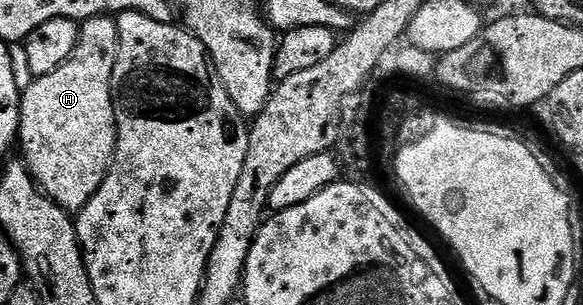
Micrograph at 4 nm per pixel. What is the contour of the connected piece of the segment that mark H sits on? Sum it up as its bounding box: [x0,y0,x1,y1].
[20,17,119,212]

